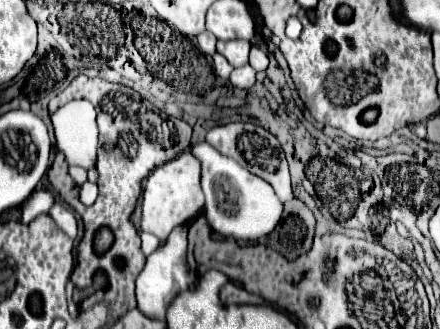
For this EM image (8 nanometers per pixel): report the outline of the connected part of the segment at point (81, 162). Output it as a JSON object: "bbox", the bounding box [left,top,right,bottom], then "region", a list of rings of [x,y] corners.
{"bbox":[52,99,96,169],"region":[[[80,99],[62,105],[52,115],[52,125],[56,131],[56,147],[66,155],[68,165],[84,169],[96,165],[96,109],[88,101]]]}

